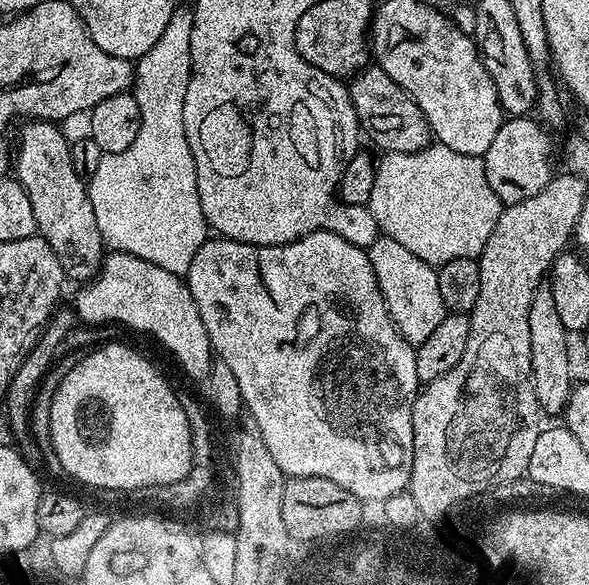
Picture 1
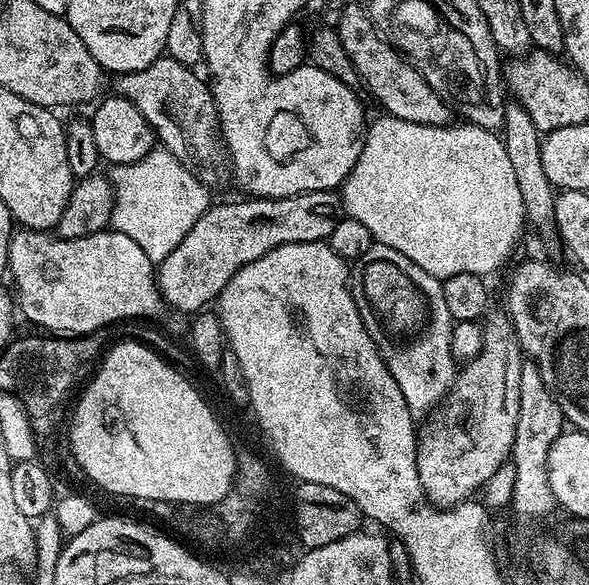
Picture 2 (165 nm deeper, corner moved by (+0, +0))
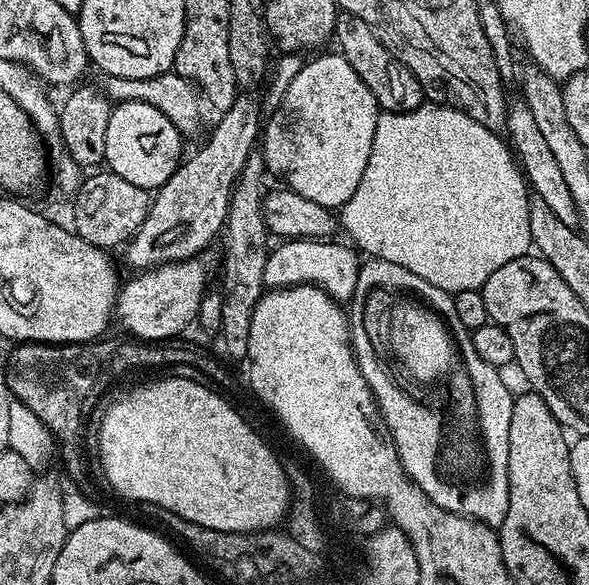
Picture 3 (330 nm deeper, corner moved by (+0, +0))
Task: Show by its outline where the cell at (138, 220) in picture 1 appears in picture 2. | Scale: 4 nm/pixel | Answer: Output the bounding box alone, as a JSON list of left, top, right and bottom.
[111,146,210,262]

